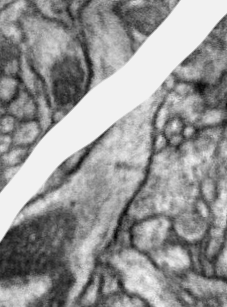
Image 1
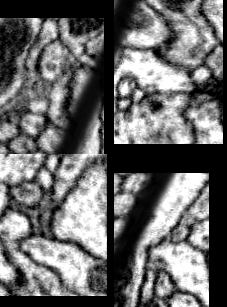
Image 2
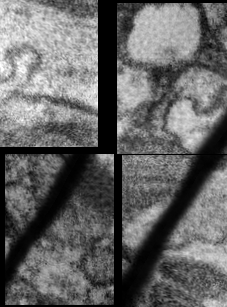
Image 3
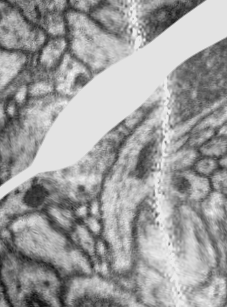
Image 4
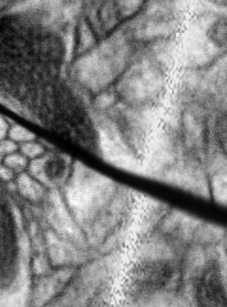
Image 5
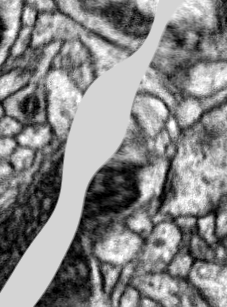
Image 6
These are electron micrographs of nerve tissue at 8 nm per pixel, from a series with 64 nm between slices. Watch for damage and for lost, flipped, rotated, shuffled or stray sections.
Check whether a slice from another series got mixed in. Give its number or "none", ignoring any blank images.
3

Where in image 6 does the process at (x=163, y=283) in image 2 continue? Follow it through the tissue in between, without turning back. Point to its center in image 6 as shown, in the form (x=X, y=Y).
(x=129, y=304)

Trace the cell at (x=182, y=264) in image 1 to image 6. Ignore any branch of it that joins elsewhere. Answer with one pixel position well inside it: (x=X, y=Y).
(x=180, y=269)

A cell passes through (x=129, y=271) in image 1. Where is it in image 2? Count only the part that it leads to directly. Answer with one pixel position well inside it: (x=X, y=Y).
(x=187, y=267)

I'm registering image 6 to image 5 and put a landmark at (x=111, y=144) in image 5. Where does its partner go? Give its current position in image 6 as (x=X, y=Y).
(x=152, y=184)

